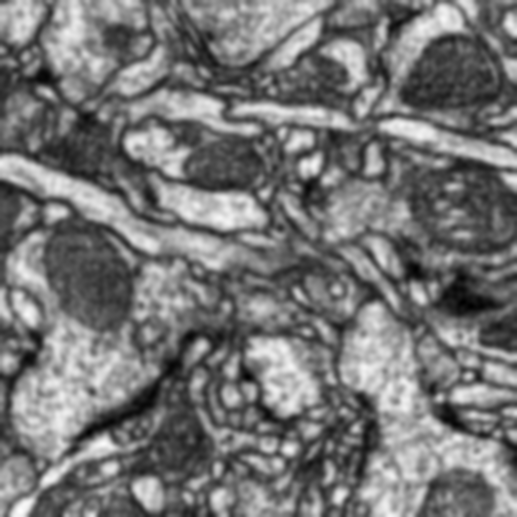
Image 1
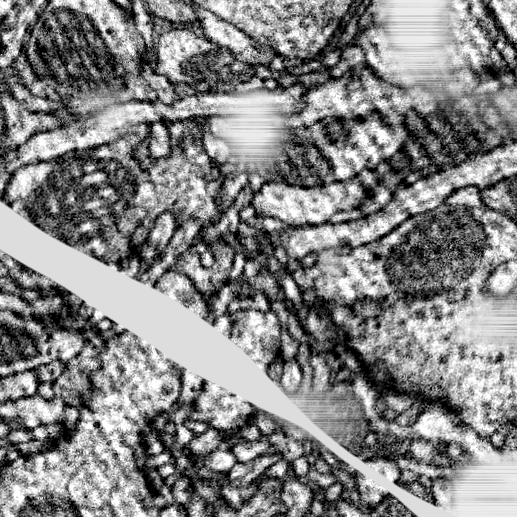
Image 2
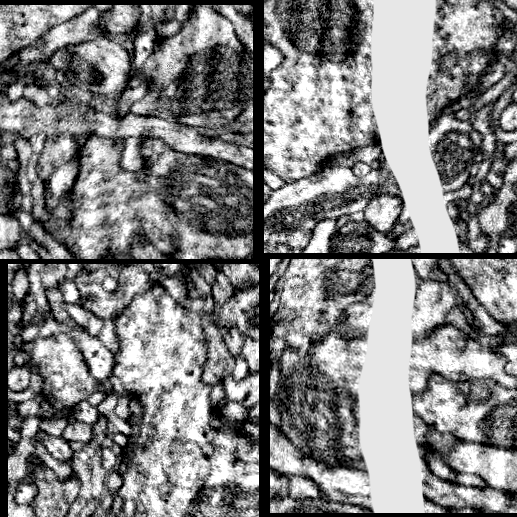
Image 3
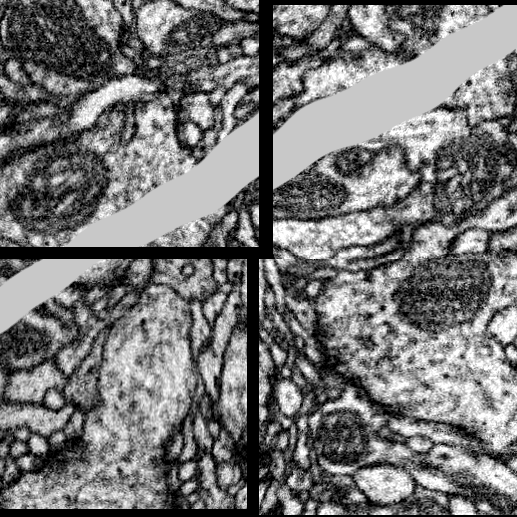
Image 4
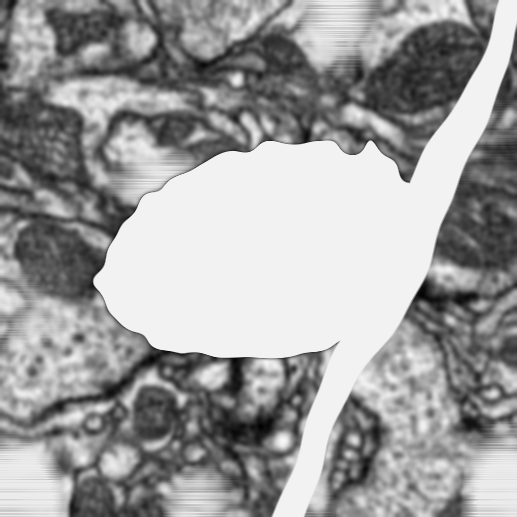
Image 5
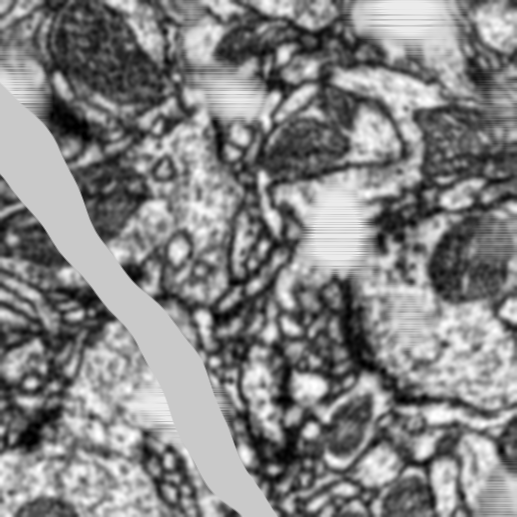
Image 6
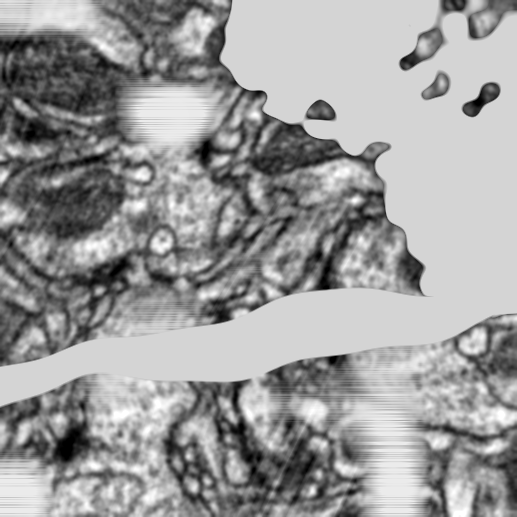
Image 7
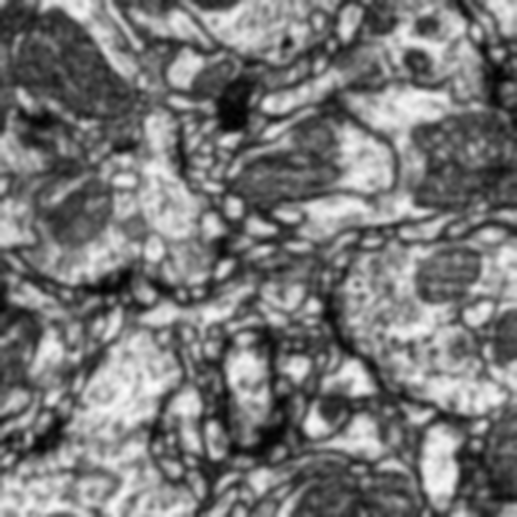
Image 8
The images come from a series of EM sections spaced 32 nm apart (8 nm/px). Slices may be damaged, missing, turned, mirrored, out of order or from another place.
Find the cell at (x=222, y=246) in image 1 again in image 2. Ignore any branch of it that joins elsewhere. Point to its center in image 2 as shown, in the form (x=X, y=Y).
(x=510, y=160)

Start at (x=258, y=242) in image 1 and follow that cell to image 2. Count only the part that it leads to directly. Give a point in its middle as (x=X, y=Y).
(x=273, y=224)

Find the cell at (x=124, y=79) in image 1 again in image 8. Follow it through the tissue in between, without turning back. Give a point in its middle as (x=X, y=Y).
(x=350, y=15)

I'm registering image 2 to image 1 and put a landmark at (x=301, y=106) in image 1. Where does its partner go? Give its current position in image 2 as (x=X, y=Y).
(x=225, y=97)

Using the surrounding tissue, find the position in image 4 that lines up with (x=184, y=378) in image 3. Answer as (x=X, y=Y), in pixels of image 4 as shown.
(x=123, y=402)

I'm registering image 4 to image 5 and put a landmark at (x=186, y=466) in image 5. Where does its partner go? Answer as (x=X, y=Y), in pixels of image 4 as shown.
(x=303, y=492)

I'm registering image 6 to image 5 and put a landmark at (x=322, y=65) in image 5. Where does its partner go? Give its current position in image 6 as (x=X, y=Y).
(x=196, y=63)

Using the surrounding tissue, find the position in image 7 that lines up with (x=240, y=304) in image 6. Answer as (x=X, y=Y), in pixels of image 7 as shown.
(x=224, y=274)

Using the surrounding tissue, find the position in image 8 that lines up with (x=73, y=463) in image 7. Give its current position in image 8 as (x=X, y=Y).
(x=45, y=460)

